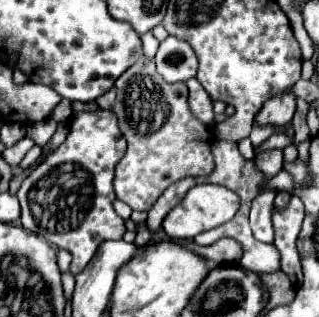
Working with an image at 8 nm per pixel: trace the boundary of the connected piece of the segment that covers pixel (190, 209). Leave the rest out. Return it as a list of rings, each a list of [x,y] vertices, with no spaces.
[[[198,184],[190,188],[186,198],[166,214],[162,228],[172,240],[192,240],[196,234],[228,222],[238,212],[238,208],[240,208],[240,200],[232,190],[216,184]]]

